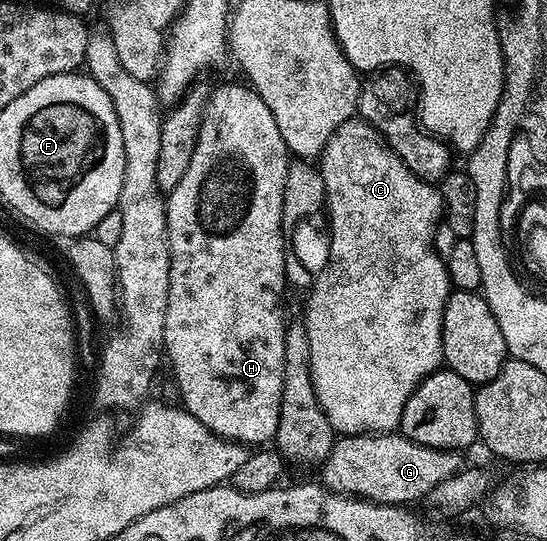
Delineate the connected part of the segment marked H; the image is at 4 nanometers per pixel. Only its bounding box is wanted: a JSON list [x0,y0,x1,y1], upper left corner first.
[163,84,289,447]

